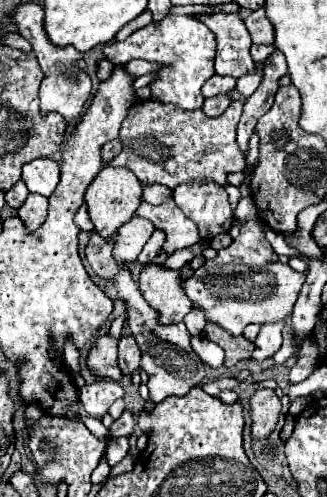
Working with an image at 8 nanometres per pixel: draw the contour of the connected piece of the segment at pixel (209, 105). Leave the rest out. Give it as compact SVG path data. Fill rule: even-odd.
M223 94L223 96L213 96L213 98L207 98L207 100L205 100L203 112L205 112L207 116L221 116L221 114L227 110L229 104L231 104L231 100L229 100L227 94Z

